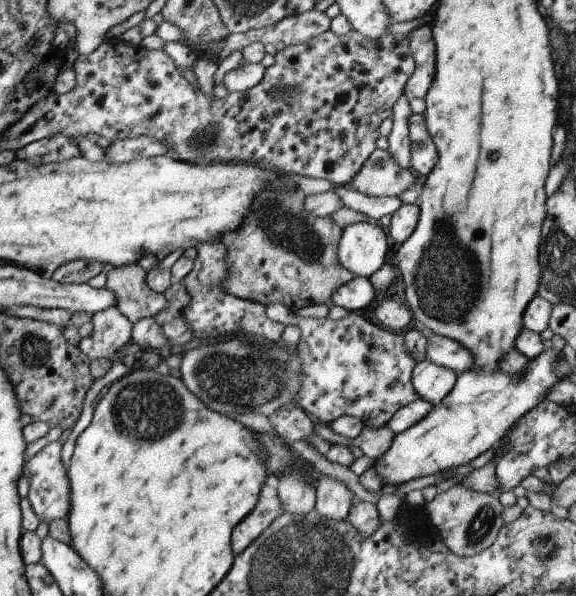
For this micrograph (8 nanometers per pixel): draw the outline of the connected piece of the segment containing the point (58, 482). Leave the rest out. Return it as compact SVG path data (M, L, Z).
M62 440L47 443L25 464L30 477L27 491L28 502L39 522L46 522L46 524L52 520L66 520L68 506L70 506L70 484L68 484L66 468L60 461L60 448L62 448Z

